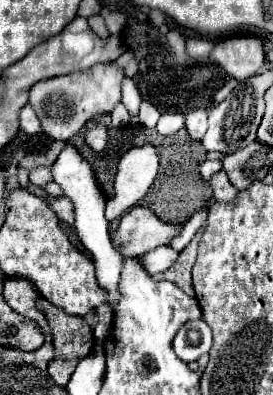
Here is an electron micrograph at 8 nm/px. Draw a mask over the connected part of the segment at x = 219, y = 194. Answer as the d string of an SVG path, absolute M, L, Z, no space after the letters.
M217 171L215 175L211 175L209 183L211 183L211 187L213 187L213 195L215 195L217 201L231 201L231 199L235 199L235 195L239 193L239 191L229 183L229 179L227 179L227 175L225 175L223 171Z

